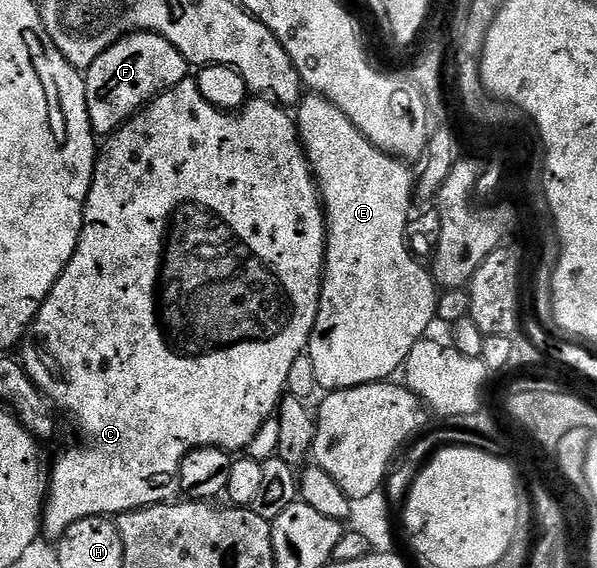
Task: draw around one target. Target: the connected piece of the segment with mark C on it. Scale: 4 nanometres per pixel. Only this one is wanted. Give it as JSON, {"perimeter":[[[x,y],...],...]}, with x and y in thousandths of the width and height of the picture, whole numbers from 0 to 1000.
{"perimeter":[[[312,141],[296,148],[286,158],[268,165],[266,171],[255,174],[245,190],[233,194],[231,199],[221,202],[201,225],[193,229],[174,248],[181,248],[174,257],[171,252],[159,280],[159,308],[146,340],[146,364],[139,370],[139,407],[132,417],[126,449],[119,452],[109,479],[101,486],[95,500],[82,514],[82,521],[69,535],[59,565],[45,579],[35,604],[35,618],[39,616],[35,639],[52,665],[54,676],[67,690],[77,694],[104,727],[107,722],[109,727],[121,729],[126,734],[127,746],[139,750],[139,780],[134,785],[116,787],[94,810],[92,820],[89,813],[82,827],[82,861],[72,894],[70,938],[77,945],[80,940],[85,951],[99,949],[112,935],[116,923],[129,923],[129,915],[164,912],[168,908],[198,908],[208,905],[213,898],[235,898],[245,891],[261,891],[271,884],[288,882],[296,870],[300,826],[318,792],[360,785],[367,792],[382,796],[412,794],[414,785],[424,775],[424,768],[430,768],[430,754],[437,754],[437,746],[444,746],[466,724],[467,711],[477,699],[484,648],[489,644],[491,634],[497,634],[497,627],[513,618],[514,606],[521,600],[521,586],[524,585],[524,570],[531,563],[531,542],[534,540],[534,523],[541,505],[541,465],[548,460],[548,379],[541,375],[541,350],[534,347],[534,329],[526,306],[521,303],[521,290],[514,285],[514,273],[508,268],[496,210],[489,202],[486,208],[481,201],[486,199],[476,188],[447,169],[422,171],[419,176],[409,178],[407,185],[392,197],[367,194],[357,183],[350,183],[350,176],[343,176],[343,169],[337,169],[327,143]]]}

